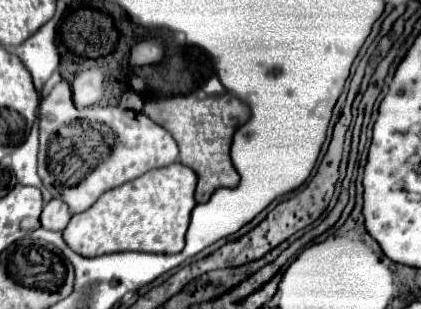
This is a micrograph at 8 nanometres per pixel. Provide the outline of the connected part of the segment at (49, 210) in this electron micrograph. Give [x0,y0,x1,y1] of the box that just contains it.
[41,198,71,230]

